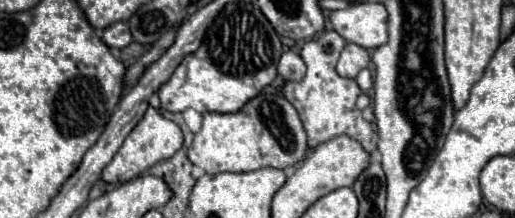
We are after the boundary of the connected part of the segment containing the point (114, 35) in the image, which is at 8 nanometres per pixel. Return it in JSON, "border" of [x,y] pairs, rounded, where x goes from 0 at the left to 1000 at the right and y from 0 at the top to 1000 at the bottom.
{"border":[[[221,106],[214,124],[202,133],[202,161],[198,161],[198,188],[210,206],[210,216],[229,216],[229,225],[241,225],[252,188],[256,188],[256,151],[249,133],[245,106]]]}

